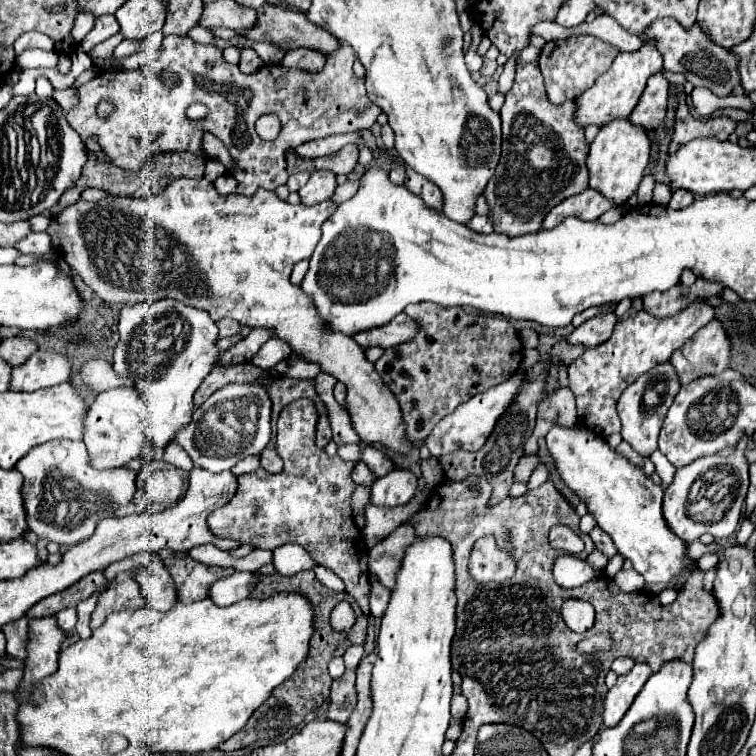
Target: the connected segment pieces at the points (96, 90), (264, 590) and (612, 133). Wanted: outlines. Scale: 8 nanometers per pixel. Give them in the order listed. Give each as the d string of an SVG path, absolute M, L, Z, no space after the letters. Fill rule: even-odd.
M164 37L156 69L140 67L132 71L100 71L94 79L78 87L80 105L66 113L66 119L82 139L94 133L110 159L128 171L140 171L150 159L154 159L154 155L170 151L188 151L196 157L208 159L210 155L202 149L202 133L210 131L226 145L230 157L236 161L234 177L238 179L240 195L254 195L258 187L274 191L290 177L284 171L286 167L282 167L288 149L334 133L370 129L376 123L378 113L382 111L368 99L364 79L354 75L354 61L354 49L340 45L340 49L326 59L320 73L266 65L256 73L244 75L238 65L222 61L222 51L216 45L202 45L190 37ZM164 71L176 75L174 87L164 85ZM102 99L112 101L116 107L108 119L96 115L96 105ZM192 103L204 103L208 115L200 121L188 119L186 109ZM266 113L274 113L282 123L274 141L260 139L254 129L258 117Z
M300 571L292 577L284 577L280 573L274 575L266 575L260 579L258 587L252 591L252 597L268 597L276 591L300 591L304 593L312 605L314 605L314 635L310 639L310 653L306 663L294 673L294 677L290 681L284 681L282 685L278 685L272 695L268 697L268 701L264 701L254 715L250 717L250 721L246 723L246 727L242 731L238 731L234 735L234 749L242 749L248 747L256 741L260 743L278 743L284 741L286 735L296 733L302 727L302 721L306 719L308 713L312 713L314 709L318 709L328 697L330 697L330 685L332 685L332 677L328 675L328 663L332 657L340 657L350 645L362 645L366 639L366 615L358 609L358 603L354 601L354 597L346 595L346 593L336 593L330 595L328 589L316 579L316 575L312 571ZM346 599L354 611L356 611L356 625L348 631L348 633L338 633L330 627L330 611L332 605L336 605L338 601Z
M610 121L610 125L602 125L596 139L590 145L588 153L588 169L590 169L590 187L598 189L602 195L612 199L616 205L622 205L636 189L644 175L650 157L650 139L642 129L634 129L630 121Z

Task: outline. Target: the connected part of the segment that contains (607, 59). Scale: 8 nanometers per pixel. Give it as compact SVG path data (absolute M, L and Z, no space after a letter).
M578 35L564 41L546 43L540 53L538 67L544 75L544 85L550 101L564 103L568 99L578 99L586 89L594 85L594 81L602 73L606 73L606 69L610 69L616 55L618 55L618 49L614 45L604 43L602 39L592 35Z

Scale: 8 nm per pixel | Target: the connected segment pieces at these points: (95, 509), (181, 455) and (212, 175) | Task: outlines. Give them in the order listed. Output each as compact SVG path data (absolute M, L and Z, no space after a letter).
M58 439L34 447L16 469L22 473L22 501L26 509L28 527L38 535L38 555L45 563L44 551L48 543L76 545L92 537L96 523L102 517L112 517L114 511L132 501L136 491L136 471L128 467L98 471L90 465L86 445L82 441Z
M170 441L170 445L166 445L166 449L162 449L162 453L158 453L158 457L162 461L166 461L166 463L176 465L182 471L190 471L194 467L192 461L190 461L190 457L186 457L184 449L176 441Z
M208 159L206 161L206 173L204 173L204 177L208 179L208 181L214 181L216 177L220 177L220 175L224 175L226 173L226 167L220 163L220 161L214 161L214 159Z

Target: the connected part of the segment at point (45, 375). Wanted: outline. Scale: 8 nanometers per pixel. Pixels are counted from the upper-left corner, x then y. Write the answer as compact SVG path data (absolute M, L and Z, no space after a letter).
M38 351L24 365L12 369L12 391L36 391L70 381L72 363L56 351Z

